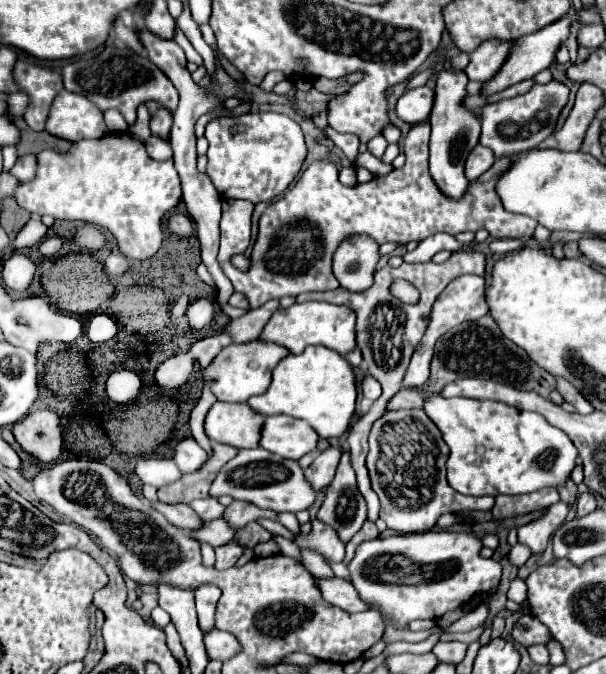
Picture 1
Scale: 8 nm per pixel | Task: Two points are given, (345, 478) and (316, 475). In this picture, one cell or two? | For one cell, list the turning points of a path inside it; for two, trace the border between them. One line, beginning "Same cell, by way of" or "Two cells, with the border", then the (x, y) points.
Two cells, with the border (327, 488), (331, 485), (331, 482), (333, 481), (333, 478), (336, 474), (337, 466), (339, 465), (339, 460), (342, 454), (340, 447)

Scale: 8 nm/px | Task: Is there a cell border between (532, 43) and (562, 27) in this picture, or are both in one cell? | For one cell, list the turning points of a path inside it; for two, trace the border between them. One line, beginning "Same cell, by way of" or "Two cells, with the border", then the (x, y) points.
Same cell, by way of (547, 39)

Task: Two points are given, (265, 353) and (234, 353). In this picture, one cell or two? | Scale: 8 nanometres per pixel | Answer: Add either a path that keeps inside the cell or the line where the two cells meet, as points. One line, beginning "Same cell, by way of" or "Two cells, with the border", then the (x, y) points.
Same cell, by way of (248, 357)

